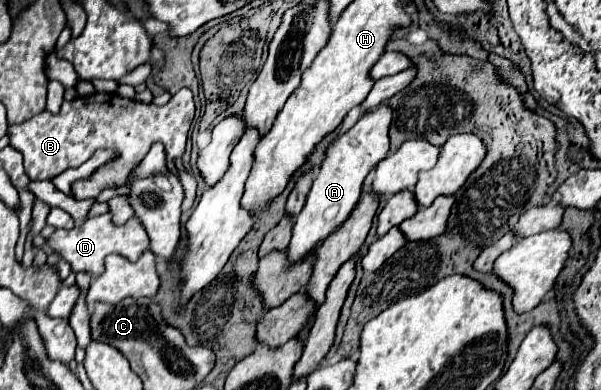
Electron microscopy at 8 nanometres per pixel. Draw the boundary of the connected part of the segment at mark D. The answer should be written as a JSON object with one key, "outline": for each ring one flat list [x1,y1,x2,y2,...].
{"outline":[[110,213,98,215,98,217,90,217,82,225,72,227,72,229,58,229,46,243,54,251,58,251,72,265,74,273,88,271,92,277,98,277,104,271,106,255,118,253,118,255,124,255,126,259,136,261,150,245,148,235,144,231,144,225,140,223,140,219,136,215,132,219,128,219,124,225,114,225]]}

